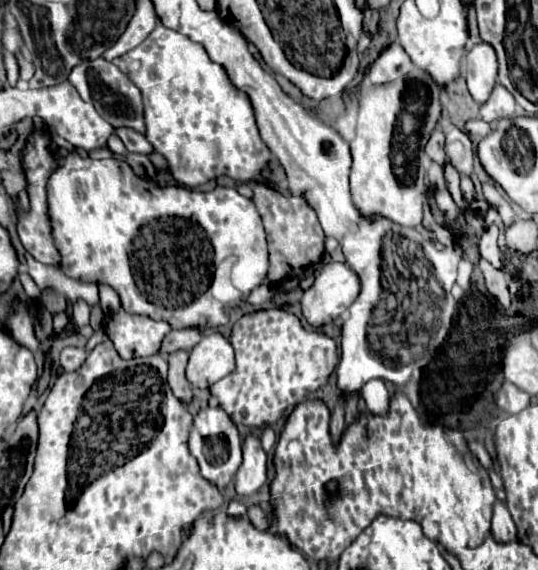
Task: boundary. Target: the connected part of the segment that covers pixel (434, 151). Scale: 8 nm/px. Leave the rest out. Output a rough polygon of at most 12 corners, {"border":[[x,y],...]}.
{"border":[[436,128],[426,144],[426,154],[446,162],[444,132]]}

